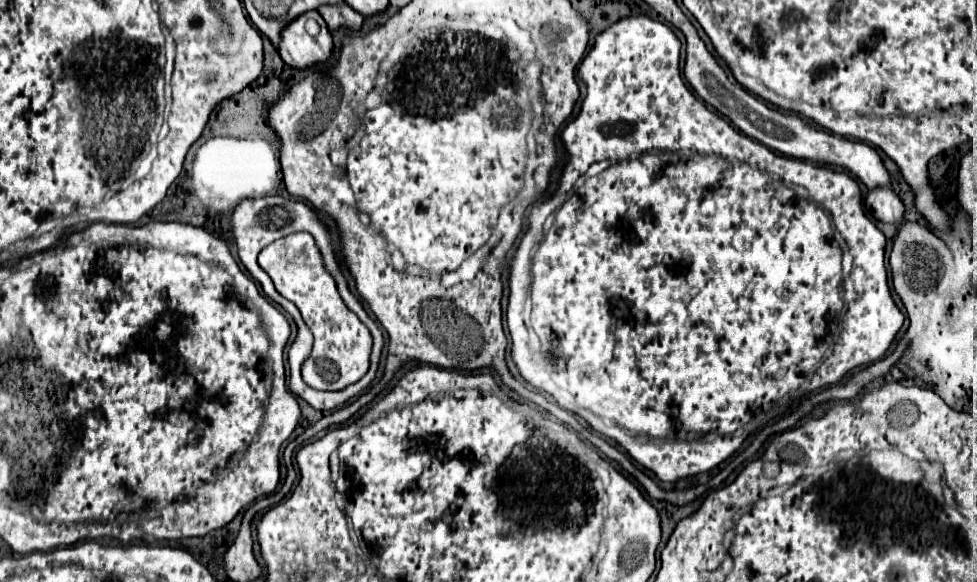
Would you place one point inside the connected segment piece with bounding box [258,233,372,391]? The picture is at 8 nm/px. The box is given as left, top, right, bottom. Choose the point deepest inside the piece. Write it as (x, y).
(340, 355)

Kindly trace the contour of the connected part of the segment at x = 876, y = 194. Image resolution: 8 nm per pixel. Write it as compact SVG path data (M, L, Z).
M874 187L864 197L866 209L874 213L878 221L900 223L904 219L904 205L892 187Z

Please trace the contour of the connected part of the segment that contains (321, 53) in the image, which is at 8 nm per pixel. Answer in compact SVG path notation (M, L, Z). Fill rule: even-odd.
M308 11L304 15L296 17L294 23L288 23L284 33L280 31L278 51L280 51L280 57L284 59L284 63L290 67L296 67L296 69L304 69L308 65L326 61L332 53L332 37L330 37L328 27L326 27L324 19L320 17L320 13ZM310 17L322 25L322 29L316 37L308 35L306 27L304 27L304 23Z

